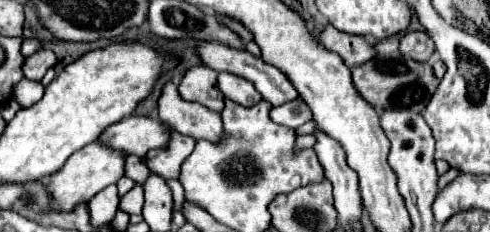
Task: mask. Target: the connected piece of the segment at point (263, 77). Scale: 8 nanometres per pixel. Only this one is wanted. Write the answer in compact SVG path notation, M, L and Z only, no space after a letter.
M196 43L196 53L198 53L200 61L204 65L208 65L210 69L228 71L228 73L234 73L234 75L240 75L240 77L252 81L256 85L256 89L262 93L262 97L266 101L270 101L272 105L282 105L282 103L288 103L298 97L298 91L294 91L294 85L290 83L290 79L286 79L286 75L282 75L282 71L278 71L278 67L268 65L266 61L262 61L260 57L254 57L248 51L238 51L228 45L222 45L222 43Z

